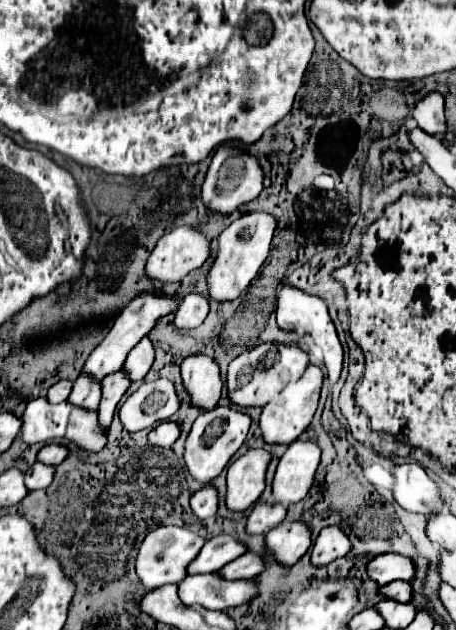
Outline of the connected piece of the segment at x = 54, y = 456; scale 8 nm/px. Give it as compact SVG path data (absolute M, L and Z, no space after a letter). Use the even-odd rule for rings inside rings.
M46 444L38 452L38 462L44 462L48 466L58 466L68 456L68 446L64 444Z

